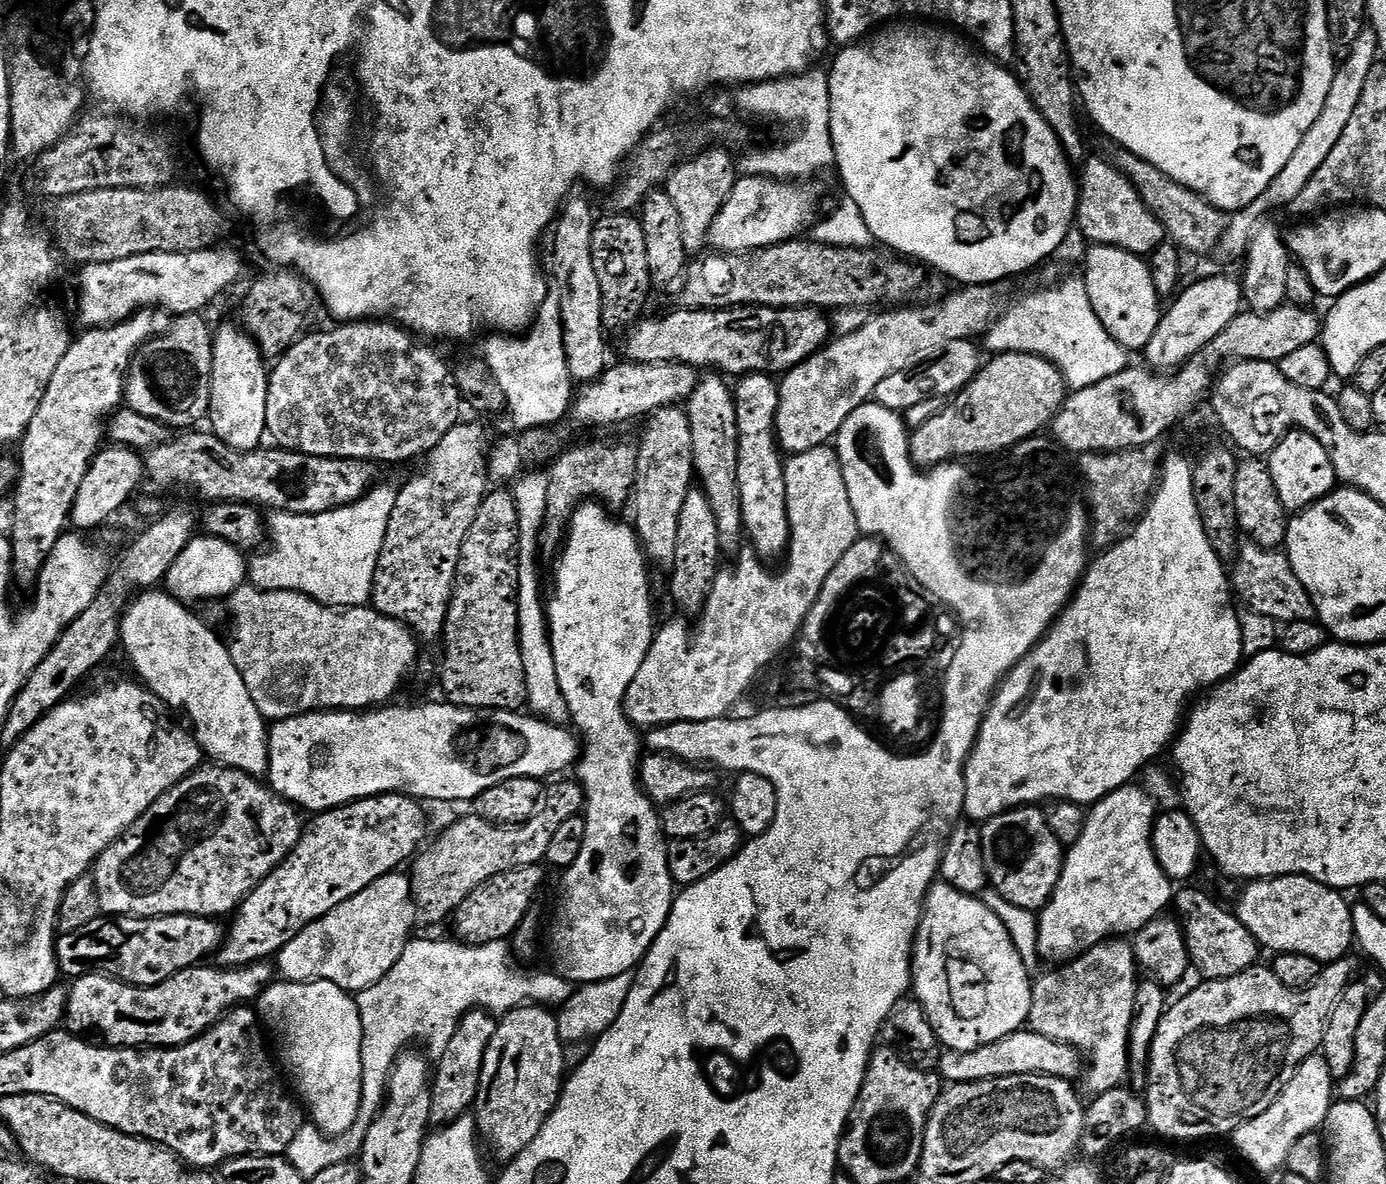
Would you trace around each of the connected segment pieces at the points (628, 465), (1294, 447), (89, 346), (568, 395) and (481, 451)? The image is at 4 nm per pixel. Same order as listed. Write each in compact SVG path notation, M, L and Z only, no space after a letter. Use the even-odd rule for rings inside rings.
M592 440L589 444L580 444L577 448L561 451L551 461L549 476L548 517L551 527L563 529L566 522L571 521L572 513L582 504L599 502L609 509L617 510L624 503L633 499L636 491L636 475L638 474L638 454L635 443L627 444L624 440Z
M1293 430L1284 435L1276 449L1266 460L1270 470L1270 478L1274 478L1274 490L1278 490L1278 498L1285 510L1299 514L1311 504L1316 504L1336 491L1338 481L1336 471L1330 462L1330 454L1309 432Z
M144 308L140 312L136 312L130 319L114 325L105 325L102 328L87 329L82 332L82 336L78 336L72 343L71 347L68 348L66 352L66 357L62 358L62 361L58 364L56 370L54 370L54 375L50 378L50 384L46 388L46 394L43 395L42 402L39 403L38 411L34 414L34 419L30 422L30 426L27 428L27 432L24 435L20 443L20 456L18 455L18 475L17 482L14 486L14 493L12 498L14 498L14 516L12 518L12 532L10 531L10 539L12 542L12 571L13 579L18 585L26 584L28 588L33 587L37 578L40 576L41 568L45 565L47 558L54 550L54 546L57 545L58 538L64 535L69 520L71 519L71 512L74 504L74 499L76 499L78 494L78 489L82 486L82 481L86 478L86 472L89 466L93 462L93 458L100 451L102 443L100 444L102 438L106 432L106 424L108 416L112 412L116 411L123 403L126 394L126 377L128 368L131 364L131 360L136 354L136 350L141 347L141 345L148 343L151 340L155 340L159 336L163 336L169 331L172 325L171 315L165 312L163 309L155 308Z
M554 292L544 300L540 313L525 336L489 335L482 359L507 398L506 406L516 427L531 431L548 428L567 417L574 399L574 381L566 364L561 302Z
M456 424L431 452L424 472L399 485L396 493L370 604L383 616L407 624L421 641L439 641L444 635L448 604L456 587L460 548L470 526L474 526L478 506L482 506L490 491L487 444L488 432L482 425Z

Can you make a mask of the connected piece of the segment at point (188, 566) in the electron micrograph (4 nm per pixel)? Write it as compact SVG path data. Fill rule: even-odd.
M200 534L190 541L188 548L182 550L182 554L178 554L174 566L170 566L166 591L168 595L175 596L181 602L216 600L219 596L227 598L234 590L244 585L247 575L246 556L237 545L217 536Z

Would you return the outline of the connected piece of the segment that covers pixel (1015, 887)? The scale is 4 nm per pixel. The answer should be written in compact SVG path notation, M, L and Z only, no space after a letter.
M1036 806L1012 808L983 821L980 849L991 887L1016 907L1043 909L1051 900L1064 869L1065 845L1050 830L1047 815Z

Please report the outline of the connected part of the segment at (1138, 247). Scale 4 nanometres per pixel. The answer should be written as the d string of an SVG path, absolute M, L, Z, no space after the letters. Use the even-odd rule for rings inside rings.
M1089 155L1083 161L1084 173L1078 176L1078 203L1076 205L1076 224L1092 246L1102 248L1121 248L1133 252L1135 256L1147 257L1160 244L1165 243L1166 233L1162 222L1142 202L1138 190L1117 170L1111 159Z

